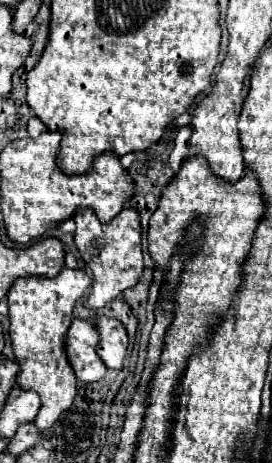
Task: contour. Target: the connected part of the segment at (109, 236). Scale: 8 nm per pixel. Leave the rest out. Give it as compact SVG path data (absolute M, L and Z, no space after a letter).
M124 207L116 217L112 217L108 223L100 223L98 217L92 213L92 209L80 209L74 213L76 221L76 233L74 243L78 253L82 255L84 263L92 271L92 291L84 301L84 307L88 309L102 309L106 303L116 299L124 293L124 289L136 285L142 269L142 227L140 227L140 215L132 207Z

